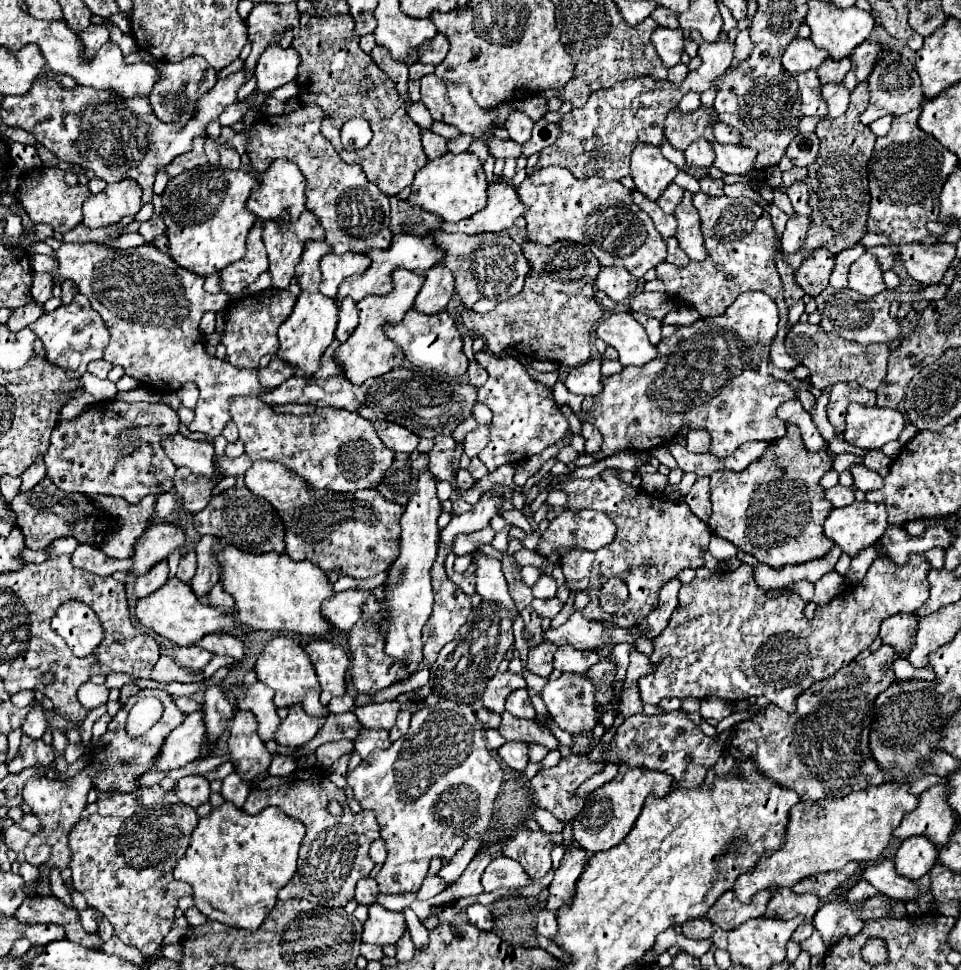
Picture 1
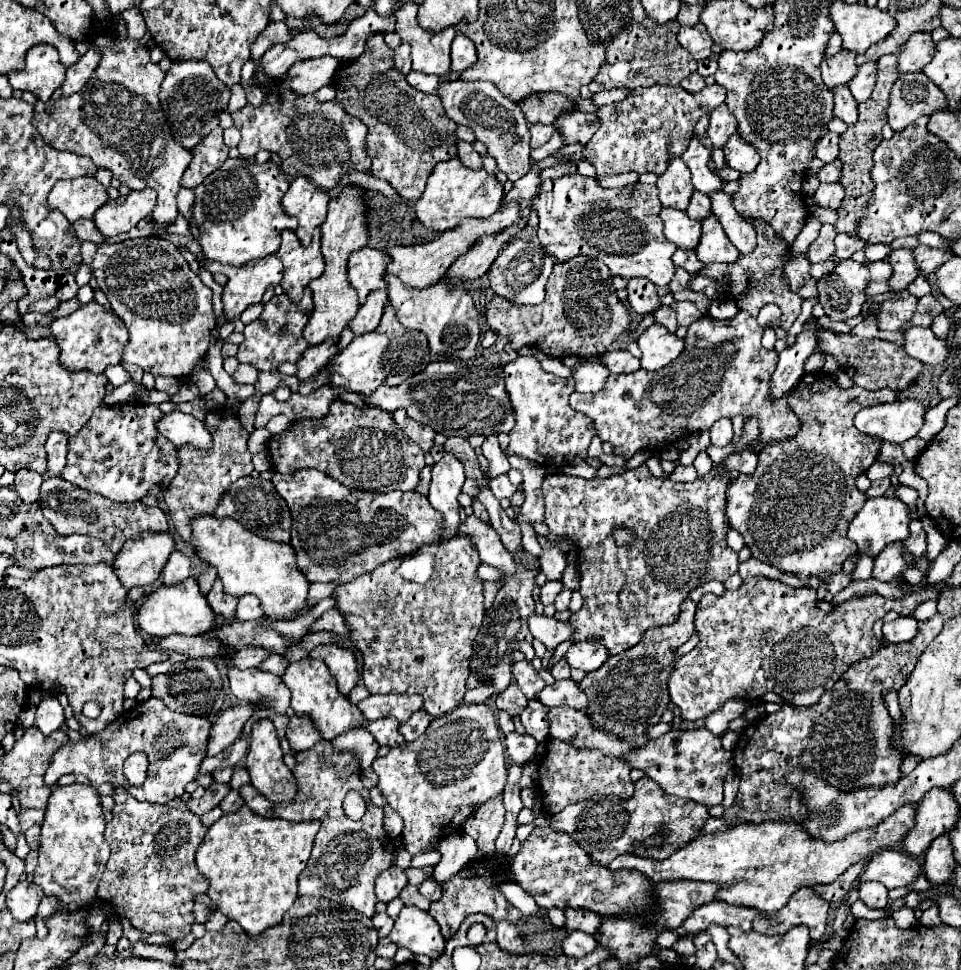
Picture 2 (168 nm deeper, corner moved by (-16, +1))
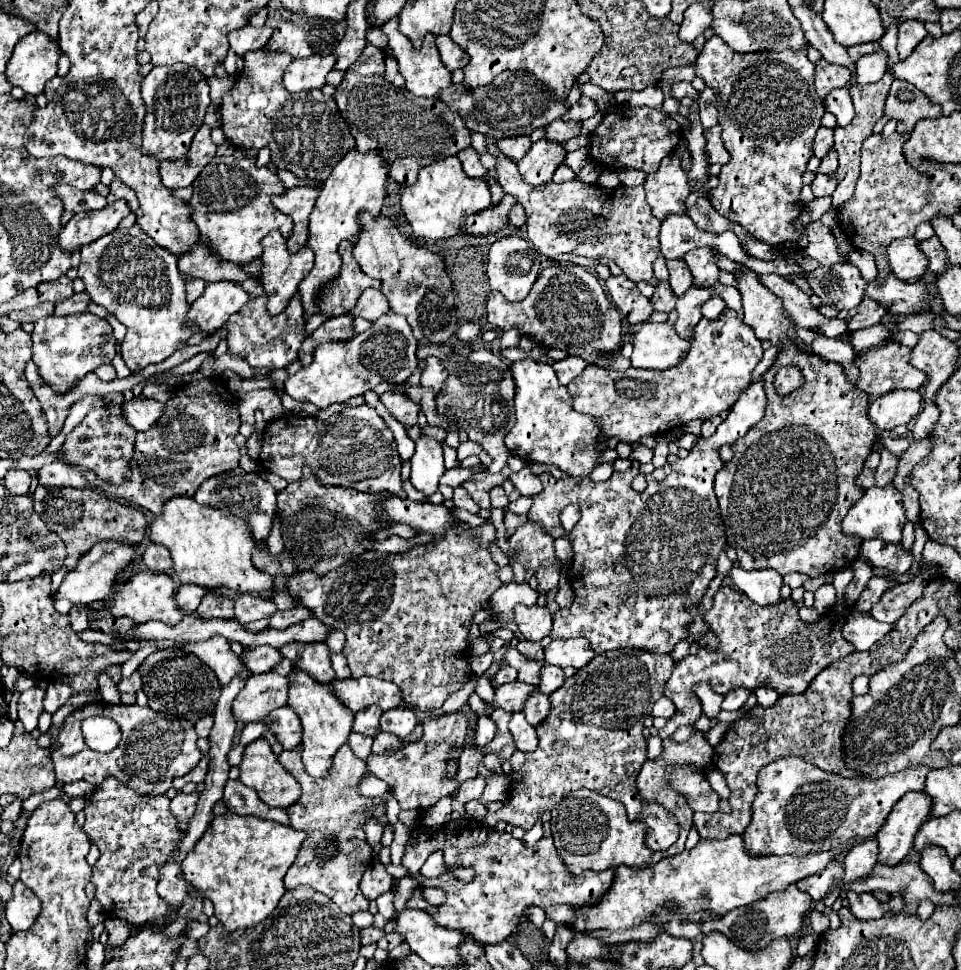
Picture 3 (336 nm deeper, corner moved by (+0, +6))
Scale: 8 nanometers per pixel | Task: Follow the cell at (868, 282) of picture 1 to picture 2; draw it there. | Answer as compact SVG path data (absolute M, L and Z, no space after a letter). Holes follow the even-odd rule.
M894 249L890 253L890 265L894 269L894 275L892 275L892 291L902 291L906 289L918 275L920 275L920 269L918 269L918 263L912 255L912 249Z

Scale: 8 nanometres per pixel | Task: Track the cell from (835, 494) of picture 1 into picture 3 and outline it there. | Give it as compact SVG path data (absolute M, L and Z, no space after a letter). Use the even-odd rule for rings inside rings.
M880 444L880 466L876 468L876 476L874 476L874 484L876 486L890 486L892 484L892 478L896 474L896 462L898 462L898 456L886 452Z

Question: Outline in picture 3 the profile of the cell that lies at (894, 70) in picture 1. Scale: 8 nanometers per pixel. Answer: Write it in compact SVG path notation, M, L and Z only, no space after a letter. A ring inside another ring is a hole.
M896 78L888 92L884 116L888 120L898 122L898 126L896 126L898 132L912 132L912 128L918 120L940 116L940 108L936 108L926 98L926 94L916 90L910 82Z

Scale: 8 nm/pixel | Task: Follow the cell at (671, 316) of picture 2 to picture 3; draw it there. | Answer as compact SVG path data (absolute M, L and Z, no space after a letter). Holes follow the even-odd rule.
M654 282L654 286L656 286L656 292L650 298L654 310L658 310L658 312L670 312L670 310L674 310L674 306L676 306L676 294L672 294L670 284L668 282Z

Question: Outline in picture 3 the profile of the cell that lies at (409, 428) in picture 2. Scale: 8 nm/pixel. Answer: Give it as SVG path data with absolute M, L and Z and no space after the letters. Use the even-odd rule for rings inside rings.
M384 392L384 394L380 396L380 400L382 400L382 404L386 406L386 410L388 410L400 424L404 424L406 428L416 424L416 418L418 418L418 412L420 412L420 404L412 402L406 394Z

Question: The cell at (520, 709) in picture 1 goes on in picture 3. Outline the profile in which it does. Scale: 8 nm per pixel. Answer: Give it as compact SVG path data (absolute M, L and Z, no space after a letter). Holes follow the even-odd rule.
M512 712L510 732L514 736L514 742L516 742L516 748L518 750L522 750L522 752L536 750L536 746L538 746L536 730L526 722L526 718L524 718L522 712Z

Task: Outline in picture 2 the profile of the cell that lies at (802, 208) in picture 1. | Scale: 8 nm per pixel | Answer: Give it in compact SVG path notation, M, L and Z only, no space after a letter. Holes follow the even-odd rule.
M840 183L832 185L820 185L818 191L814 193L814 201L818 207L828 207L828 209L838 209L844 199L844 187Z

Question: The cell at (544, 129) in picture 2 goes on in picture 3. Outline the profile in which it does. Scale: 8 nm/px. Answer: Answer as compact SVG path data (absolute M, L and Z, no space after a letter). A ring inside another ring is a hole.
M530 136L498 140L498 148L500 148L506 156L510 156L510 158L514 158L514 160L520 160L520 158L526 154L526 150L530 148L530 144L532 144Z

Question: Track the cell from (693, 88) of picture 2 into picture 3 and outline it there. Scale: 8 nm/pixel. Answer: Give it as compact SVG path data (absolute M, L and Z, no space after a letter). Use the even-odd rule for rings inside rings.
M674 82L672 88L670 88L670 92L672 92L672 96L678 98L678 100L682 100L682 98L692 98L692 100L696 100L696 98L698 98L698 92L692 88L690 82Z

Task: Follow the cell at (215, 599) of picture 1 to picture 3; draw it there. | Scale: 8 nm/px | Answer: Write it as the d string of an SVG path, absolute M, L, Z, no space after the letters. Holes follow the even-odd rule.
M240 594L234 600L234 614L236 614L236 620L242 624L256 622L264 616L272 616L274 612L276 612L274 602L266 598L258 598L252 594Z

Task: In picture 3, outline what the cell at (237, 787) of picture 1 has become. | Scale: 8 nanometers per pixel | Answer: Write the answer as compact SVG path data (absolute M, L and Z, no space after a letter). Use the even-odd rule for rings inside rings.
M228 780L226 782L222 802L234 814L250 814L256 818L288 824L288 814L284 808L270 808L268 804L260 802L256 790L244 786L240 780Z

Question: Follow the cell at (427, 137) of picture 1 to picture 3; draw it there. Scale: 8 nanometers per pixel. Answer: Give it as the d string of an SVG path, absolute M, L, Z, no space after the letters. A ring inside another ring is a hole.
M468 146L468 148L460 150L458 160L460 160L460 164L462 164L464 172L466 172L470 178L480 178L480 176L484 176L484 174L486 174L486 168L480 164L478 154L476 154L476 150L474 150L474 148L470 148L470 146Z

